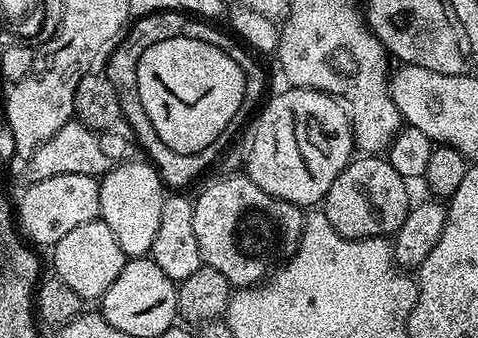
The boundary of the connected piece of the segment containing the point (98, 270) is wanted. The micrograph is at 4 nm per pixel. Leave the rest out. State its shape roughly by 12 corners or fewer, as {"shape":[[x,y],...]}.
{"shape":[[100,218],[53,245],[53,271],[83,301],[120,278],[127,257]]}

